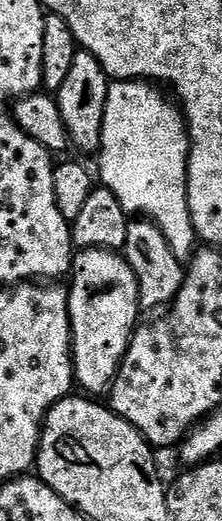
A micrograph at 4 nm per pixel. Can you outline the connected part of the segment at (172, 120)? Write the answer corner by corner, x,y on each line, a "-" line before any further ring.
121,80
111,84
105,102
101,146
97,153
97,176
102,187
117,194
117,202
121,202
128,214
138,214
152,220
161,234
165,234
176,258
187,262
197,248
195,227
187,201
187,160
191,156
191,137
187,135
187,121
178,103
170,95
162,96
155,88
158,87
146,80

